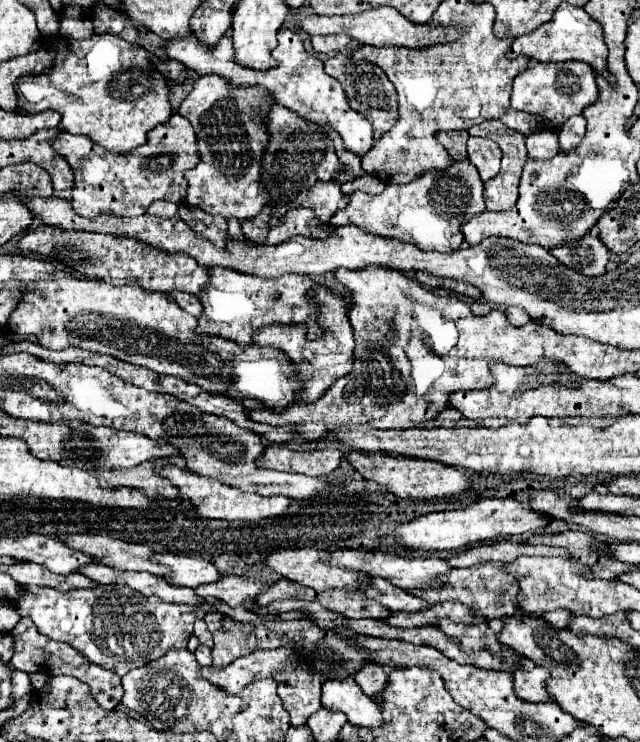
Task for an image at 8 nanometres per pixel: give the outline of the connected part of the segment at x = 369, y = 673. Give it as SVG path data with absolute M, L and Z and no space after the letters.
M366 666L366 670L360 670L360 674L354 674L354 680L362 688L362 692L370 698L376 698L388 684L388 676L382 666Z

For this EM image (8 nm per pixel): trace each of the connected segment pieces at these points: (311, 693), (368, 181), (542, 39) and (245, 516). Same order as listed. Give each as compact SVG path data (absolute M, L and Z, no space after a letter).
M276 648L276 650L264 650L264 652L252 652L248 656L242 656L238 660L234 660L230 666L222 668L222 670L214 670L214 666L204 668L202 670L216 686L222 686L226 692L230 694L238 694L238 690L242 690L242 686L250 684L250 680L258 680L258 678L272 678L278 682L278 696L284 702L284 708L290 714L290 724L292 726L302 726L306 724L306 720L318 712L318 708L322 708L320 704L320 686L322 686L322 678L318 678L318 674L310 674L310 670L306 670L304 662L294 660L292 652L286 648Z
M364 174L358 180L354 180L354 182L344 182L340 188L342 188L344 194L354 194L356 191L362 191L376 196L386 188L386 182L377 176Z
M560 4L558 10L554 12L550 22L544 22L542 26L538 26L536 30L532 30L530 34L518 36L510 50L508 50L508 58L516 58L516 56L528 56L534 58L538 62L564 62L564 60L580 60L590 64L602 78L606 78L610 84L614 84L614 74L610 74L608 66L606 66L606 58L608 58L608 48L604 42L604 30L602 24L598 24L594 18L590 18L586 14L584 8L572 6L572 4Z
M166 466L164 470L160 470L160 474L164 478L168 478L174 486L178 486L180 498L190 500L196 506L198 514L204 516L204 518L220 518L220 520L228 520L228 522L234 522L234 520L258 522L262 518L280 516L292 504L292 500L286 498L286 496L264 498L264 496L258 496L258 494L248 494L248 492L242 492L242 490L238 490L234 486L222 484L222 482L214 480L214 478L204 478L204 476L198 476L198 474L192 474L192 472L184 472L184 470L176 468L176 466Z

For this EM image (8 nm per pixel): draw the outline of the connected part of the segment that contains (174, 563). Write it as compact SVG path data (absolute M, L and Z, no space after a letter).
M156 554L154 562L166 564L172 568L172 574L166 576L170 584L196 588L206 582L218 582L224 574L208 560L180 556L180 554Z

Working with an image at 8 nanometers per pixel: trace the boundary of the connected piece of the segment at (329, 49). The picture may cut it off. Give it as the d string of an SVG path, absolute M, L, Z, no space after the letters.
M312 36L312 48L318 54L336 54L340 52L352 38L350 36Z

